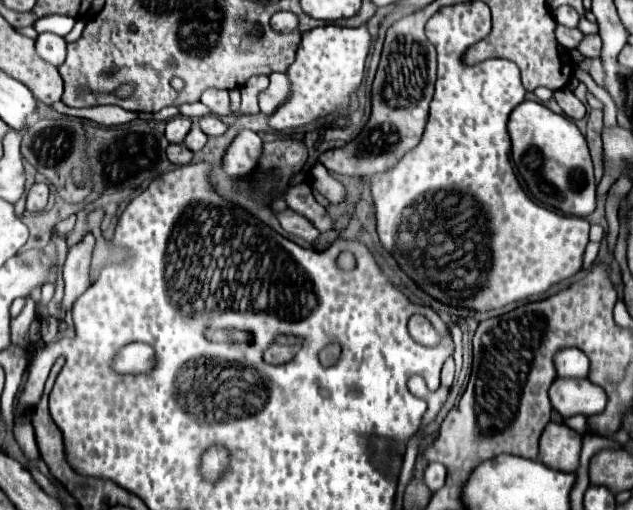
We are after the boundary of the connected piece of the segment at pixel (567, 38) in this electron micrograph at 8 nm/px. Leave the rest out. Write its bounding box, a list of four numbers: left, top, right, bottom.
[556,25,584,49]

